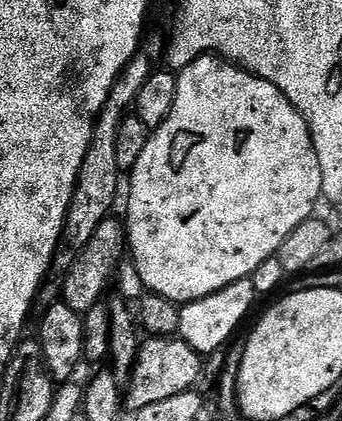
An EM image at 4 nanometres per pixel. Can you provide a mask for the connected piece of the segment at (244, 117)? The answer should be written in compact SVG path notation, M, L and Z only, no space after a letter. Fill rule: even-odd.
M207 55L205 57L197 57L187 69L181 70L177 74L178 86L176 87L176 99L172 103L172 111L168 111L168 115L164 119L164 123L160 123L160 127L153 130L147 139L147 145L137 159L133 170L128 173L130 179L130 202L126 205L126 217L124 216L124 229L128 234L128 253L134 256L134 269L138 272L138 277L147 285L146 289L151 294L162 296L166 300L175 303L187 303L192 301L203 300L212 294L219 292L221 289L228 287L230 284L236 283L238 280L249 278L260 267L260 263L264 263L269 257L275 256L278 249L284 243L284 239L288 239L288 235L292 235L292 231L296 231L296 227L300 227L300 223L311 220L314 204L320 201L322 197L322 176L320 175L320 159L314 150L314 140L310 134L308 123L296 111L296 107L292 107L292 103L283 93L276 87L272 87L272 83L268 83L264 79L255 77L253 73L246 72L239 65L233 65L230 61L224 61L217 55Z

